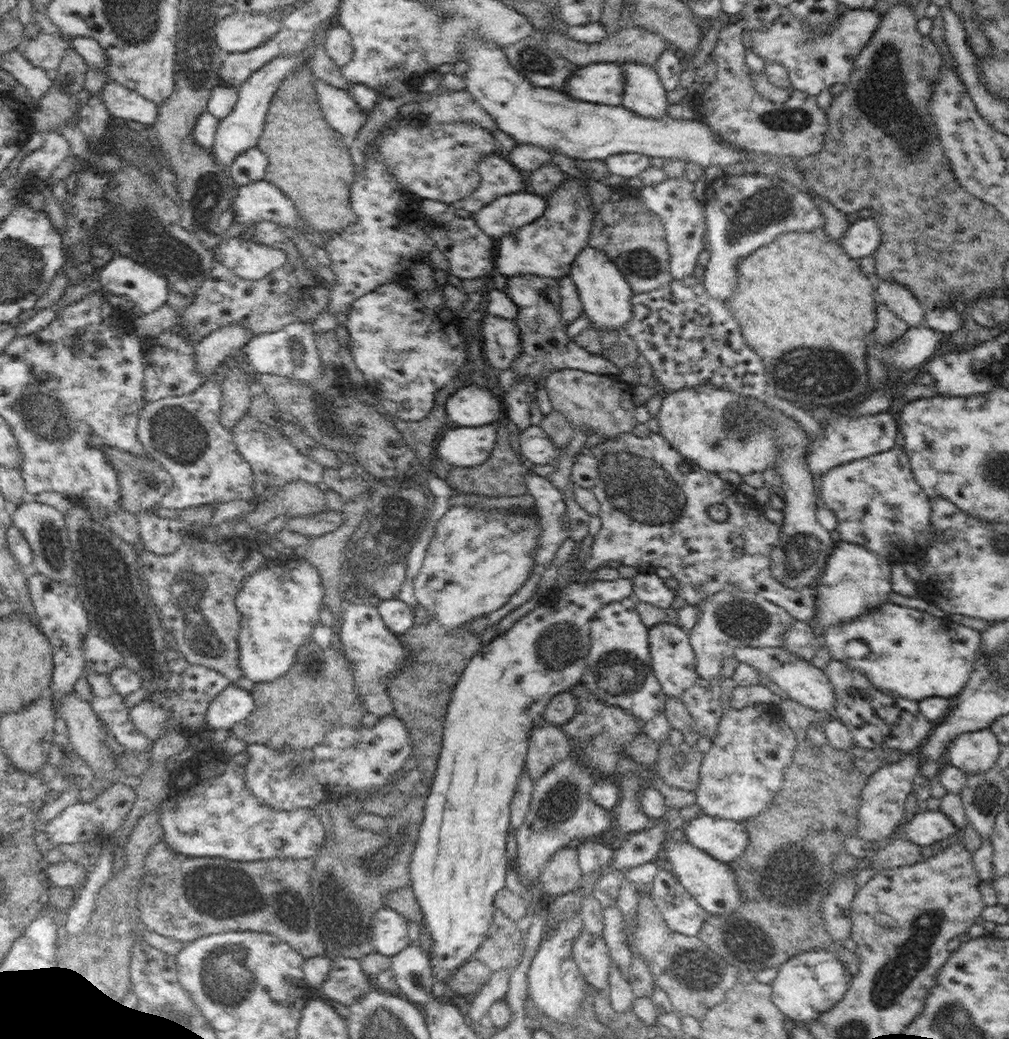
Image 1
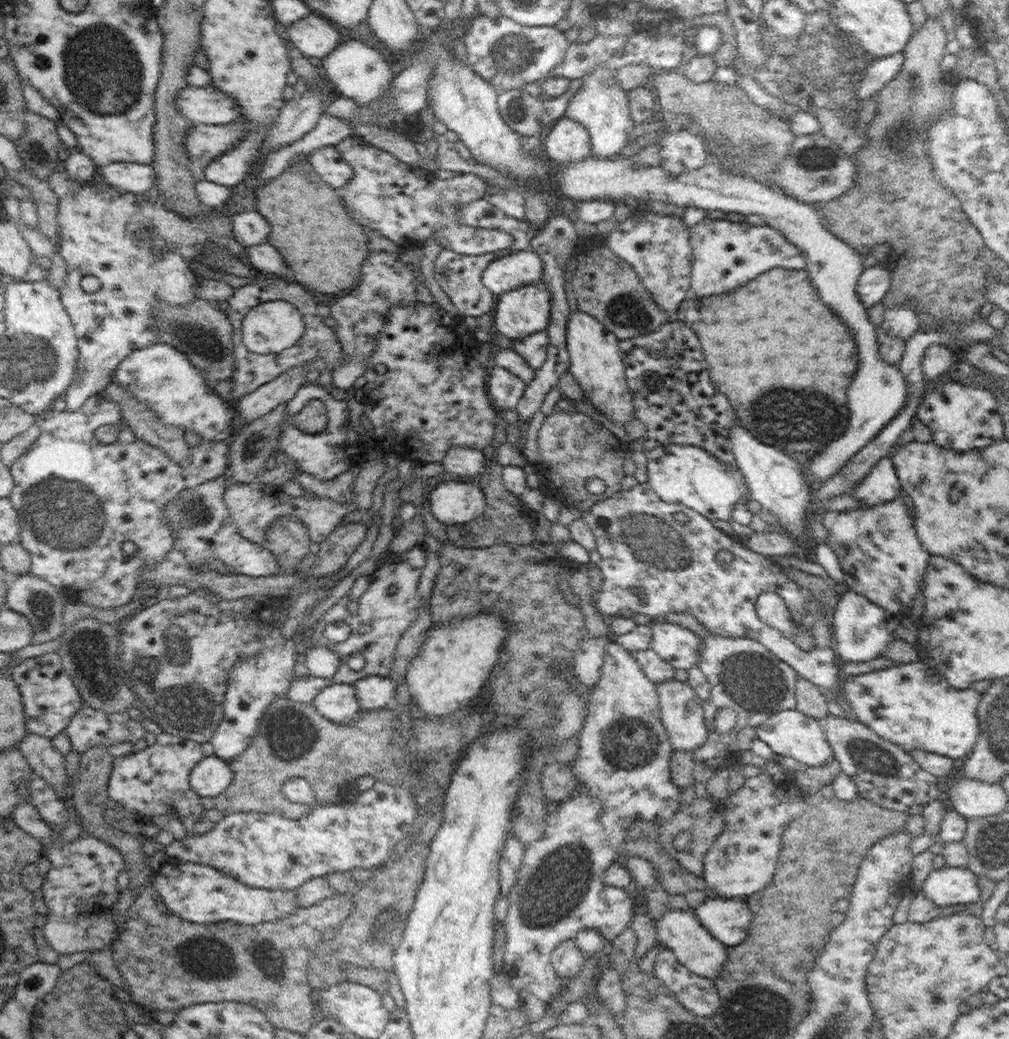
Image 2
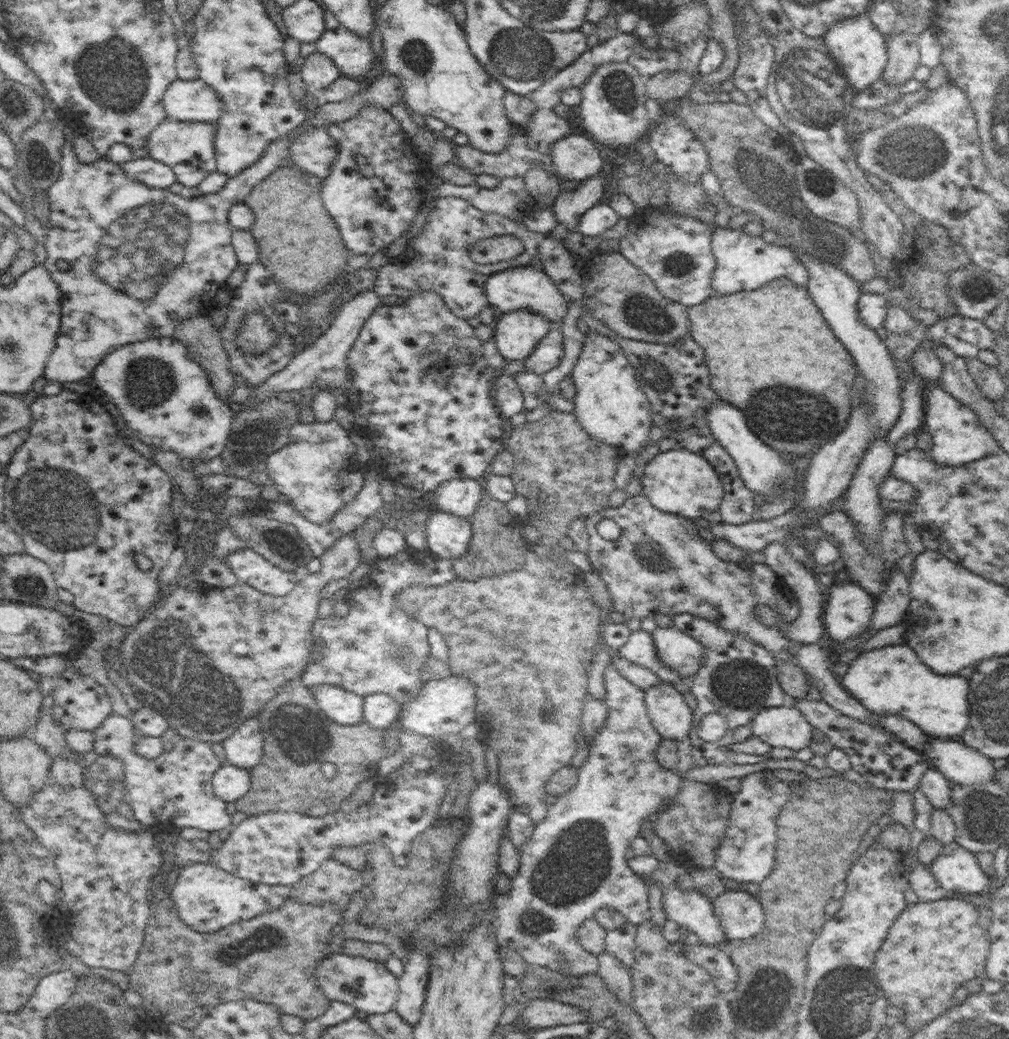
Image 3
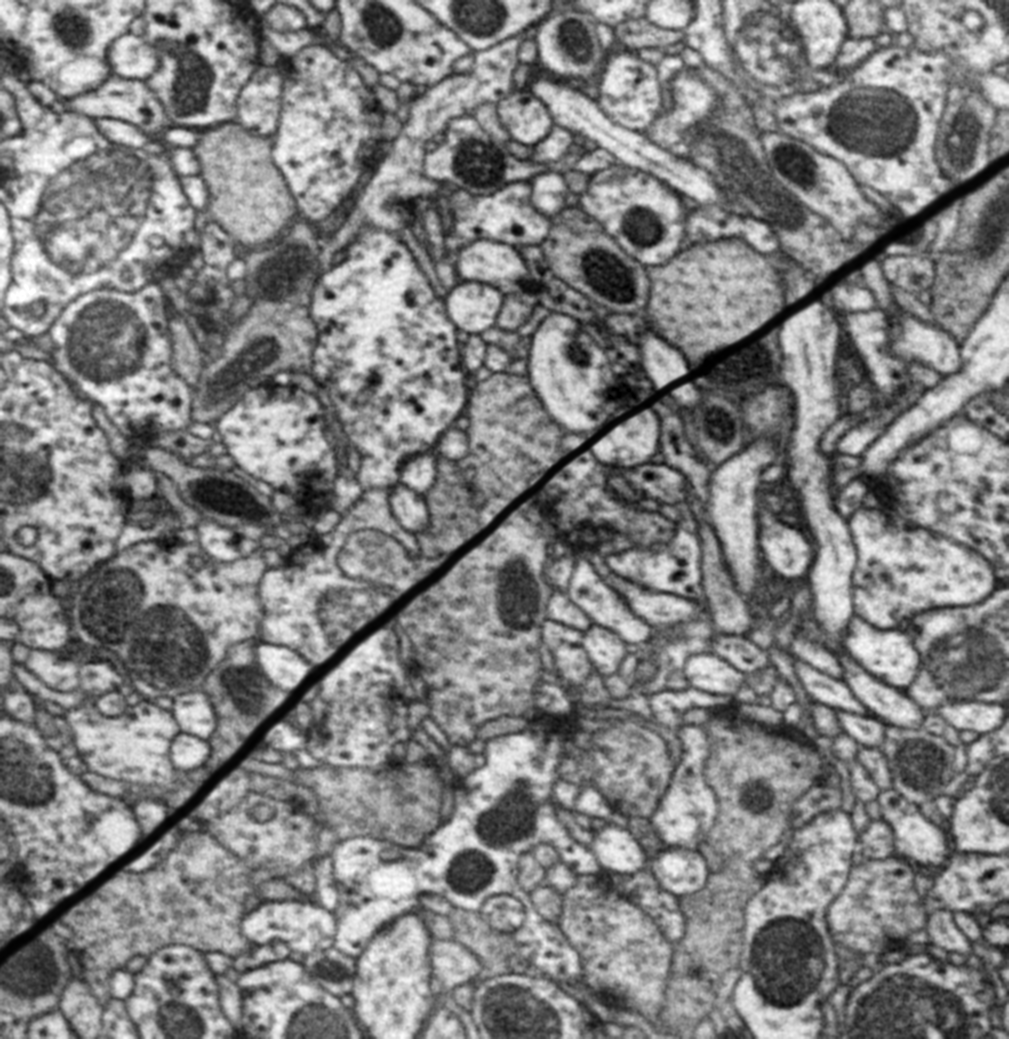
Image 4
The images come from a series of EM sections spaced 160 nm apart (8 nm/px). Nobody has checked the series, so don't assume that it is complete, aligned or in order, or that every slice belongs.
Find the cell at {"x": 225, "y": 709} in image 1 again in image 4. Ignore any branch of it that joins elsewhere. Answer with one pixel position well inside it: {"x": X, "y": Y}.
{"x": 188, "y": 752}

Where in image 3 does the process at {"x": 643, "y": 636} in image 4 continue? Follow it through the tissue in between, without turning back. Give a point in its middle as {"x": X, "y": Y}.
{"x": 641, "y": 649}

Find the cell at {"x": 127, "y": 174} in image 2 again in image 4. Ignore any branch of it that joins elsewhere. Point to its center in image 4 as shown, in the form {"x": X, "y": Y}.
{"x": 119, "y": 132}

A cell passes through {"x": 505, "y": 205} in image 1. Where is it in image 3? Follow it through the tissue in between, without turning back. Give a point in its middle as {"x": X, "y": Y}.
{"x": 524, "y": 287}

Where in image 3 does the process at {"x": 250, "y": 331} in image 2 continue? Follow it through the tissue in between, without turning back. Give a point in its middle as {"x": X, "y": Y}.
{"x": 257, "y": 335}

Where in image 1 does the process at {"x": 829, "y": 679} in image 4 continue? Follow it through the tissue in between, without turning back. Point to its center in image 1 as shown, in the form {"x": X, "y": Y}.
{"x": 654, "y": 519}

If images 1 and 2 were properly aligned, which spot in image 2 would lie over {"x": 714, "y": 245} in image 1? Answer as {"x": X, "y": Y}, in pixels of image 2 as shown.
{"x": 691, "y": 291}

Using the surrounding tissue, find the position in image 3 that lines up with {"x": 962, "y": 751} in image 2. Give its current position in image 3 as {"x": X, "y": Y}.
{"x": 952, "y": 734}

